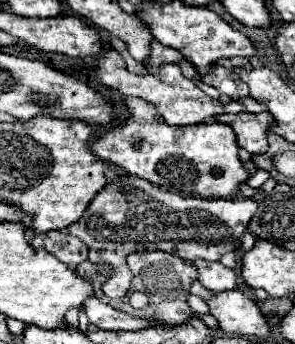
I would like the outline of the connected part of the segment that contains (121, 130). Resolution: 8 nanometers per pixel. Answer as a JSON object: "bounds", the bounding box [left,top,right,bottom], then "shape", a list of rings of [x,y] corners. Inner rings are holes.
{"bounds":[93,99,251,199],"shape":[[[143,99],[127,101],[129,121],[113,125],[93,143],[93,151],[103,161],[119,165],[129,175],[147,179],[149,183],[201,199],[235,199],[239,187],[249,181],[251,173],[239,159],[235,133],[225,123],[201,123],[201,127],[167,125],[153,105]]]}

